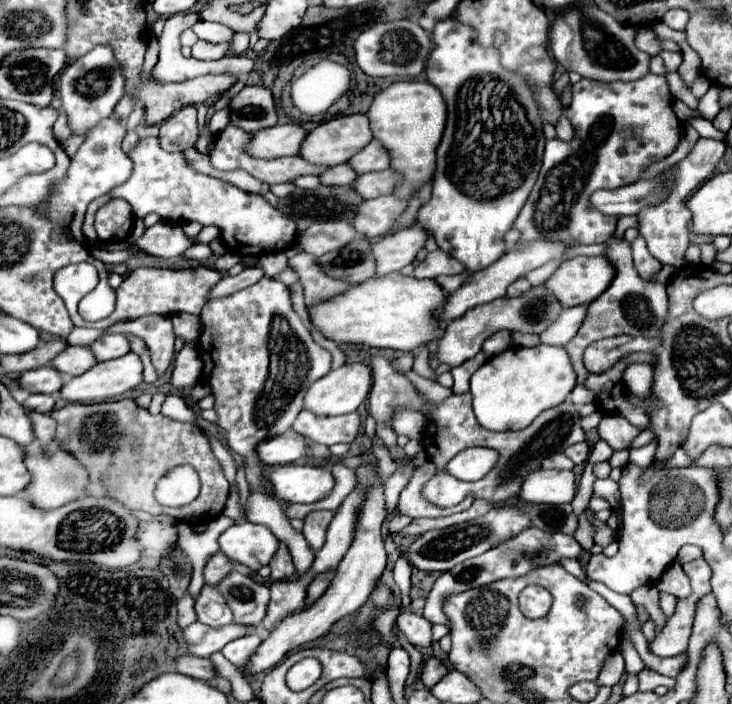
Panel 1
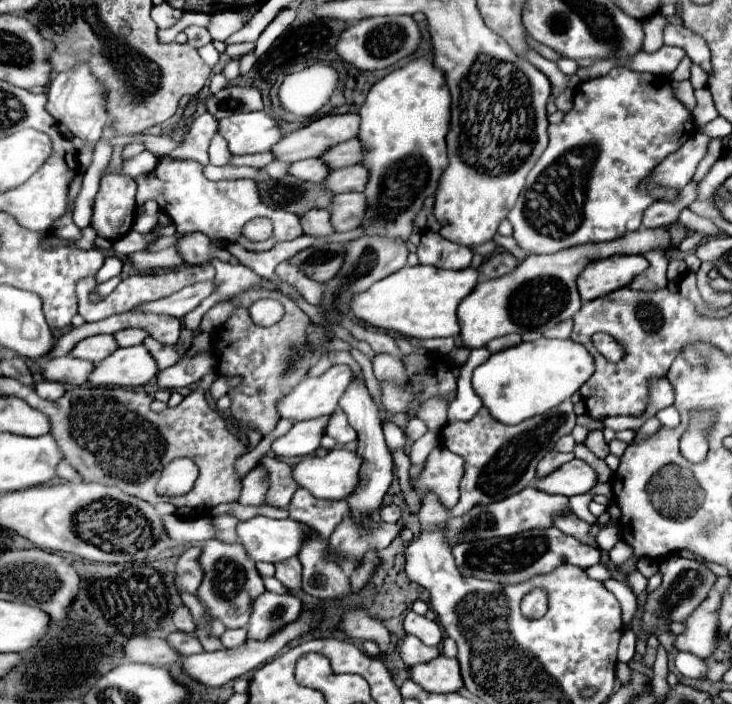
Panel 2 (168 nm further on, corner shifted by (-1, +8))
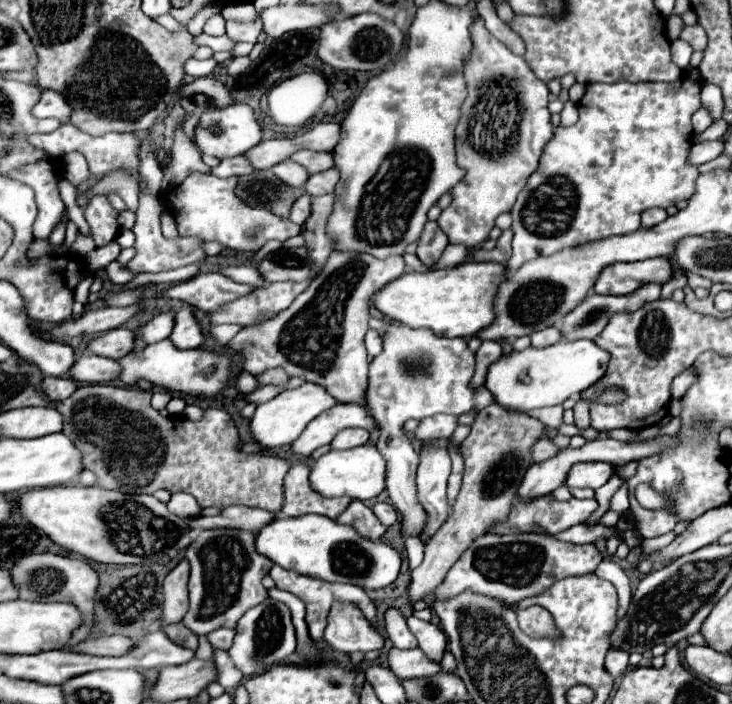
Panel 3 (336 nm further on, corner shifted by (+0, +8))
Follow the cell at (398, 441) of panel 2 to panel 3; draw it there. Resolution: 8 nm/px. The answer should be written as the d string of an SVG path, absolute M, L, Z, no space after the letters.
M386 324L386 332L382 336L384 350L370 362L368 372L368 386L366 386L366 406L370 414L380 424L380 440L378 448L386 458L386 490L394 508L402 516L402 536L414 536L422 540L424 526L428 520L426 510L418 502L416 492L416 466L418 454L414 452L410 440L402 432L402 426L410 418L426 418L434 414L466 414L466 412L480 412L482 408L494 404L492 394L486 386L472 386L474 376L474 352L462 338L448 338L442 346L416 346L404 344L402 346L402 332L432 332L428 328L410 328L404 324Z

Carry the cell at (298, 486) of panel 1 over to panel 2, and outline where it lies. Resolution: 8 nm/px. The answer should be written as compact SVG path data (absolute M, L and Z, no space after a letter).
M335 448L325 456L305 456L293 466L293 480L299 488L309 490L315 498L343 500L357 484L361 458L347 450Z

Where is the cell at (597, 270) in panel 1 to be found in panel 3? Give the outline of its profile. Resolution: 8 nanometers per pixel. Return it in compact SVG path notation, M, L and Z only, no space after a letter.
M660 256L660 258L648 258L648 260L640 260L640 262L630 262L630 264L610 264L606 266L596 284L594 284L594 292L596 294L628 294L638 290L644 284L666 284L668 280L672 280L672 264L668 258Z

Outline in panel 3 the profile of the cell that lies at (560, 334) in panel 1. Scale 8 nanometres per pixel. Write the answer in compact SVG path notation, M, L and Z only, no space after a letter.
M546 328L546 330L534 332L530 338L532 338L532 346L534 346L534 348L546 348L546 346L556 344L562 336L560 336L558 328Z

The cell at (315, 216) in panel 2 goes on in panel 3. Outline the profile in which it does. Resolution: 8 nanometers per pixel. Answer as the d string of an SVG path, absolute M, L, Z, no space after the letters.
M302 194L302 196L298 196L296 202L292 204L288 220L294 222L294 224L298 224L298 226L302 226L302 224L306 222L306 216L310 216L310 198L308 198L306 194Z

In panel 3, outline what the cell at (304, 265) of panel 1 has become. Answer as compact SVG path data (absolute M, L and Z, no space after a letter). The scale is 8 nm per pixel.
M226 266L226 268L220 268L220 272L224 276L228 276L230 280L234 282L244 282L244 284L254 284L254 286L262 286L264 280L260 276L260 272L252 266Z

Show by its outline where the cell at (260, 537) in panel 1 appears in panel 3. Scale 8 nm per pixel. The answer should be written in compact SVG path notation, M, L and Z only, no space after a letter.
M304 514L298 518L276 518L256 534L256 548L274 564L326 582L348 582L366 590L386 588L400 572L400 554L382 540L360 536L354 526L340 524L328 516Z

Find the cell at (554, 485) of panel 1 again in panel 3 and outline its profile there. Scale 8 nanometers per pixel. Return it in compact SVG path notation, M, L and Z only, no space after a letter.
M580 462L574 464L570 470L566 486L578 486L578 488L600 488L616 474L616 466L610 462Z

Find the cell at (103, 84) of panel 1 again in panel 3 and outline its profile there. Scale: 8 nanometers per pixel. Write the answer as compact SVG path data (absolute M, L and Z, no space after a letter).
M44 90L38 104L32 108L34 118L58 118L62 122L68 122L70 118L70 104L66 104L64 96L58 92Z

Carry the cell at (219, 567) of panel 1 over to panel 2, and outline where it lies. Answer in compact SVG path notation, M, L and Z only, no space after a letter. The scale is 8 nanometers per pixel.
M197 546L197 548L189 548L179 560L177 560L177 576L175 576L175 582L177 582L177 588L179 590L187 590L187 592L197 592L201 580L203 580L203 568L199 564L199 558L201 558L201 552L203 548Z

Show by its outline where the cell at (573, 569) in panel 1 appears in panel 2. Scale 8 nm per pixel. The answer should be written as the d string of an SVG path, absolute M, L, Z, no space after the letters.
M597 564L597 566L587 568L585 574L587 574L589 578L593 578L593 580L607 580L607 578L611 578L611 572L609 572L603 564Z

